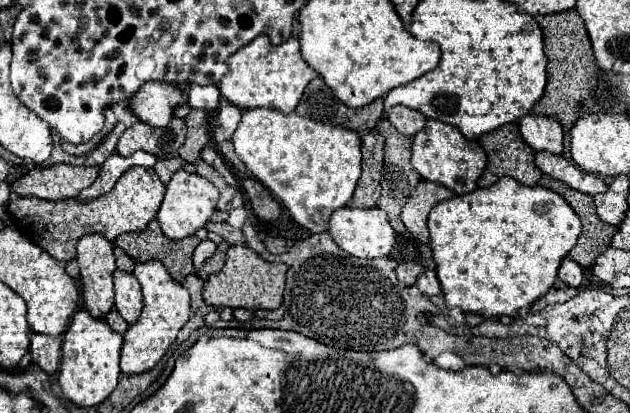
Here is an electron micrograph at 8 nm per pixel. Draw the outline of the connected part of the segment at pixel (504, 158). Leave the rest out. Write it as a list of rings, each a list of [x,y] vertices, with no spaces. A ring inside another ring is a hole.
[[[517,123],[501,125],[501,127],[497,127],[497,131],[481,135],[479,141],[481,141],[481,145],[487,153],[487,167],[485,167],[483,175],[479,177],[479,187],[489,187],[505,175],[513,177],[513,179],[517,179],[519,183],[525,183],[525,185],[537,185],[537,181],[541,179],[543,173],[535,165],[535,151],[521,139]]]

